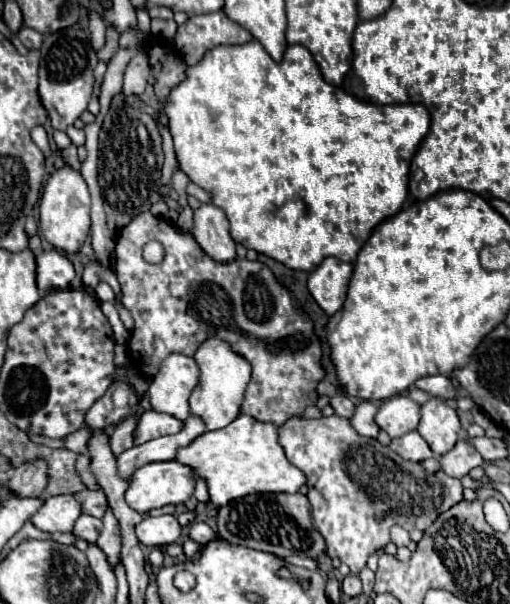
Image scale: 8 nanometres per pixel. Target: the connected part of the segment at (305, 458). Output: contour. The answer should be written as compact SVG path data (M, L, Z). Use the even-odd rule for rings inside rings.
M335 414L319 420L293 416L277 428L277 434L287 460L307 476L307 498L313 508L313 526L323 534L327 542L327 554L331 558L337 556L343 564L347 564L351 568L351 574L359 574L365 568L369 554L389 542L389 528L393 524L399 524L407 530L413 526L425 530L441 512L463 500L461 480L451 478L441 470L427 474L421 464L401 460L401 456L391 452L387 446L381 446L377 440L359 436L347 418Z

